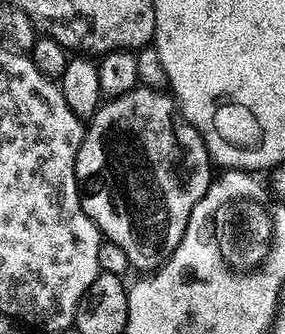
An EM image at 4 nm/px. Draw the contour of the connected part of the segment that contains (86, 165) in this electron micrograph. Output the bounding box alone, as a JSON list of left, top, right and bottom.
[76,85,214,272]

